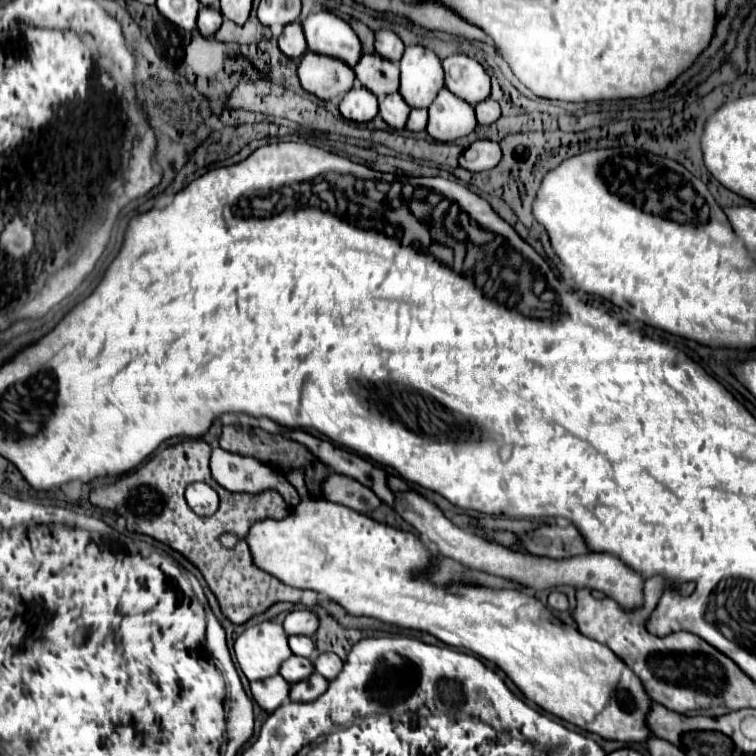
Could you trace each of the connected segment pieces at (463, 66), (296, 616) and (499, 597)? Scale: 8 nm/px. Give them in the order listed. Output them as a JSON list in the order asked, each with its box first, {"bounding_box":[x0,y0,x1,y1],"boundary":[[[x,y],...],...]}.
[{"bounding_box":[443,54,491,106],"boundary":[[[455,54],[443,60],[443,68],[445,68],[445,86],[457,98],[469,102],[471,106],[489,98],[491,82],[487,72],[477,60],[465,54]]]},{"bounding_box":[283,610,319,636],"boundary":[[[295,610],[289,612],[285,622],[283,622],[285,632],[291,634],[303,634],[303,636],[313,636],[319,628],[319,618],[311,610]]]},{"bounding_box":[247,468,651,742],"boundary":[[[303,468],[286,475],[301,497],[297,508],[283,520],[261,520],[249,528],[247,544],[253,564],[263,572],[279,578],[293,588],[313,590],[325,594],[329,600],[341,604],[353,616],[371,616],[395,626],[425,630],[441,642],[469,650],[493,664],[497,664],[513,684],[545,712],[551,712],[565,722],[579,726],[591,734],[615,742],[641,742],[651,738],[647,716],[651,712],[651,696],[643,688],[635,672],[605,644],[583,636],[577,628],[555,618],[535,596],[519,590],[489,590],[481,586],[455,584],[439,588],[427,580],[417,580],[413,572],[421,570],[433,556],[429,546],[409,532],[399,532],[375,522],[341,504],[323,498],[311,498],[304,481]]]}]

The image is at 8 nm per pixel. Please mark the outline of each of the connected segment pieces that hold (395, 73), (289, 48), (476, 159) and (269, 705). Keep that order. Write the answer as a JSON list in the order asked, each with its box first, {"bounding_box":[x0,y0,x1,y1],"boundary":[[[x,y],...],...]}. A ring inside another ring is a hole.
[{"bounding_box":[353,54,399,98],"boundary":[[[363,54],[353,70],[359,82],[377,98],[399,90],[399,66],[377,54]]]},{"bounding_box":[279,22,307,60],"boundary":[[[293,22],[293,24],[285,26],[283,34],[279,36],[279,48],[291,60],[299,60],[307,52],[305,34],[303,34],[303,28],[301,28],[299,22]]]},{"bounding_box":[459,140,501,172],"boundary":[[[477,140],[459,158],[459,166],[469,172],[485,172],[499,164],[501,148],[497,142]]]},{"bounding_box":[251,674,291,712],"boundary":[[[275,674],[273,678],[261,680],[261,682],[253,682],[251,684],[251,694],[255,698],[255,702],[267,710],[273,712],[275,708],[279,708],[287,698],[289,698],[289,688],[291,684],[283,680],[283,676]]]}]

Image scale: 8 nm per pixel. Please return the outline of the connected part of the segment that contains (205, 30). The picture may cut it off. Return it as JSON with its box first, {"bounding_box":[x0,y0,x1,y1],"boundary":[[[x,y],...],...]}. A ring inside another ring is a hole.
{"bounding_box":[197,6,223,38],"boundary":[[[203,6],[199,12],[199,18],[197,18],[197,28],[205,38],[211,38],[217,32],[217,28],[221,26],[221,22],[223,22],[223,16],[217,8]]]}

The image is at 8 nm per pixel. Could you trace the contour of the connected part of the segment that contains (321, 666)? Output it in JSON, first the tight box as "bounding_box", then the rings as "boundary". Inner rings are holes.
{"bounding_box":[313,652,343,680],"boundary":[[[323,652],[323,654],[319,654],[319,658],[313,662],[313,666],[315,666],[315,672],[319,672],[321,676],[325,676],[327,680],[333,680],[333,678],[337,678],[337,674],[341,672],[343,660],[341,660],[335,652]]]}

